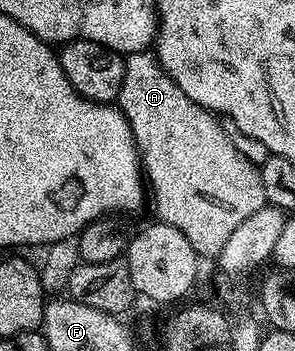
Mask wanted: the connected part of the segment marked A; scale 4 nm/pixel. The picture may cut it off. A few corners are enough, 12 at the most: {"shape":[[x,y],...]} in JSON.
{"shape":[[150,51],[117,107],[154,219],[200,258],[267,204],[258,167]]}

